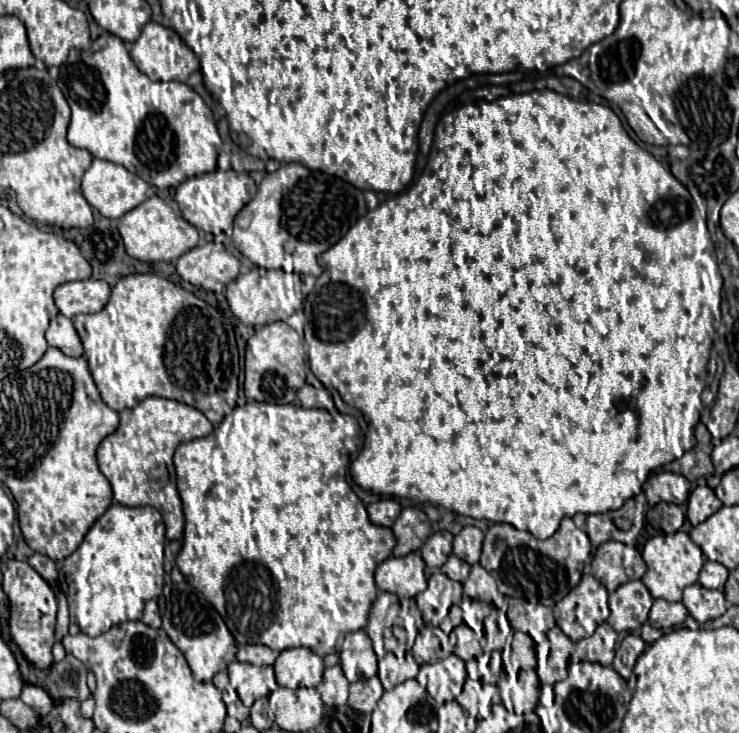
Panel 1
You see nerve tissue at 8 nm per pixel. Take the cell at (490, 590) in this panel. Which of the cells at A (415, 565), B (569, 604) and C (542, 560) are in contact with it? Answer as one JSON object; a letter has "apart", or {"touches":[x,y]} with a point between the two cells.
{"A":"apart","B":"apart","C":{"touches":[488,572]}}

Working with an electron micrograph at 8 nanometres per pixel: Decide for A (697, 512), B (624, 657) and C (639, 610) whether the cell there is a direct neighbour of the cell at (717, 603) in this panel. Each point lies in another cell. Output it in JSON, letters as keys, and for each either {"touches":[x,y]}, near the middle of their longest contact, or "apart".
{"A":"apart","B":"apart","C":"apart"}

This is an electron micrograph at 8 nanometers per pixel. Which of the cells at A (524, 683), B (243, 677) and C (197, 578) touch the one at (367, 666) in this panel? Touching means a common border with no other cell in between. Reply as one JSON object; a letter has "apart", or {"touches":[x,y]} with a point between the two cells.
{"A":"apart","B":"apart","C":{"touches":[346,635]}}

